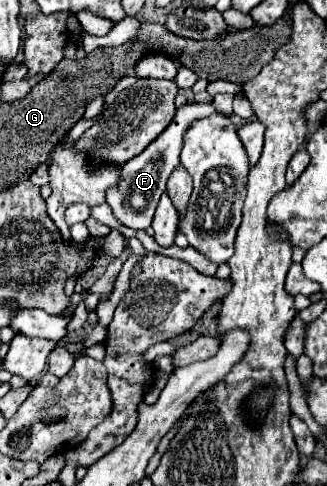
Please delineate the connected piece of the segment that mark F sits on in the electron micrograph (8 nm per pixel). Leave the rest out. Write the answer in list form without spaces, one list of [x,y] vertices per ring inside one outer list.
[[[211,101],[187,103],[187,105],[179,107],[175,113],[175,119],[167,127],[167,131],[163,131],[163,135],[159,135],[159,139],[155,139],[155,143],[151,143],[151,147],[147,147],[147,151],[143,151],[141,155],[137,155],[135,159],[127,161],[121,167],[119,183],[115,187],[109,187],[105,193],[105,201],[111,207],[113,215],[119,219],[119,223],[123,223],[125,227],[131,227],[131,229],[147,229],[151,225],[157,203],[159,203],[161,195],[165,193],[167,179],[169,179],[171,171],[179,165],[179,153],[183,147],[183,131],[195,119],[199,119],[203,115],[211,115],[211,113],[215,113],[215,107]]]

